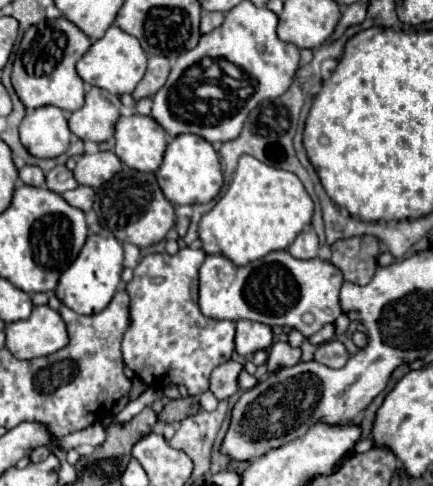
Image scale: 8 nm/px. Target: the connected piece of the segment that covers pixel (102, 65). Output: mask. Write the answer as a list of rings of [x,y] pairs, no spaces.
[[[115,24],[105,32],[103,38],[95,40],[87,50],[87,54],[77,62],[77,72],[87,84],[99,86],[111,94],[131,94],[141,82],[145,68],[147,68],[147,56],[139,40],[135,40],[135,36],[123,32]]]

